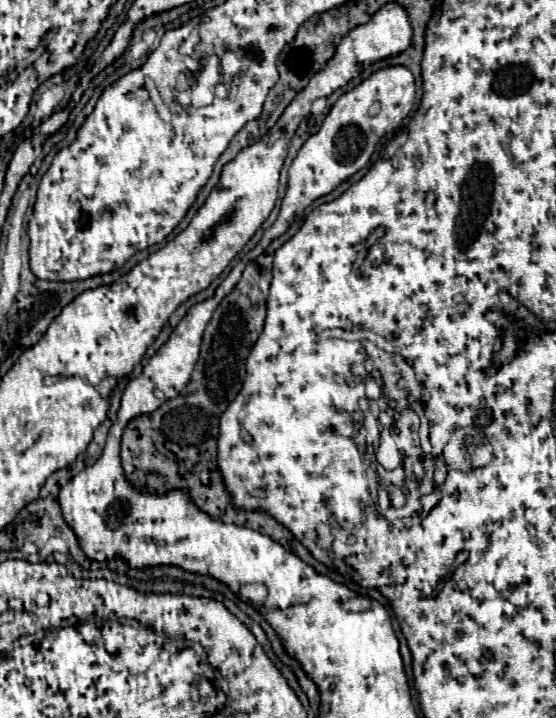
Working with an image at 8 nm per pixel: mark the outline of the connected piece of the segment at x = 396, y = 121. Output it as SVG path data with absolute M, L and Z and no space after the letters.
M406 66L380 68L374 74L370 74L364 82L360 82L356 88L342 94L330 108L320 130L304 142L298 156L294 158L288 170L288 190L282 200L280 214L276 222L264 232L256 248L246 254L246 262L256 258L260 252L264 252L264 248L268 248L268 244L274 238L282 236L290 228L296 216L304 216L304 210L316 198L330 194L336 186L348 180L354 172L364 168L378 140L386 134L388 128L394 130L400 126L400 122L412 110L414 100L416 100L414 76Z

